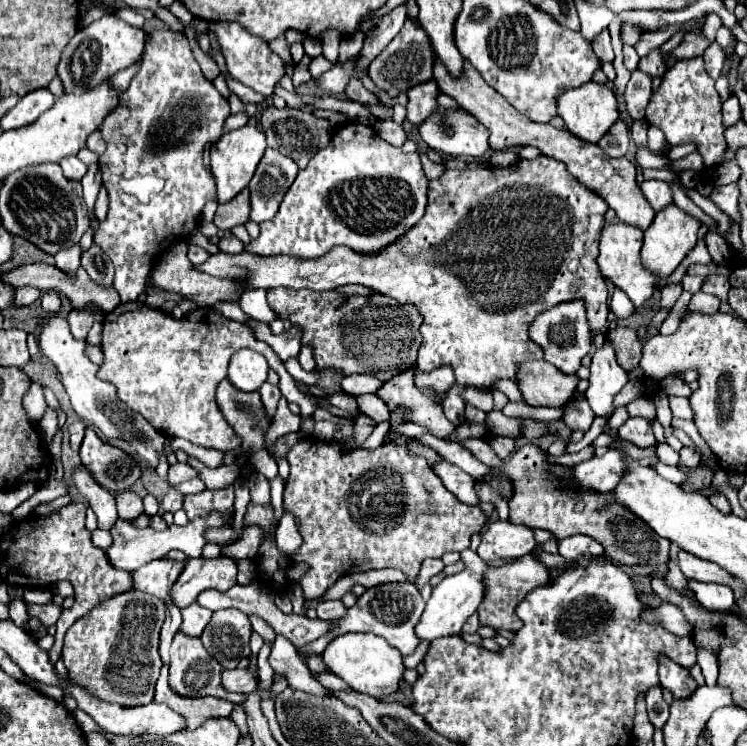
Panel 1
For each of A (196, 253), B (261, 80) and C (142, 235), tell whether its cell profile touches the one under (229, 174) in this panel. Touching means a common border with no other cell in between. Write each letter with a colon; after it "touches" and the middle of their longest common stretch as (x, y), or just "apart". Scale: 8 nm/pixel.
A: apart
B: apart
C: touches (214, 182)

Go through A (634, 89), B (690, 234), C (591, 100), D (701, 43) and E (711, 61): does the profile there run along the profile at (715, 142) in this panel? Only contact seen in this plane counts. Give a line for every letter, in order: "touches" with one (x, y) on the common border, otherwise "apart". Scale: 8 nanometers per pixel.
A: touches (647, 104)
B: apart
C: apart
D: touches (689, 57)
E: touches (705, 69)

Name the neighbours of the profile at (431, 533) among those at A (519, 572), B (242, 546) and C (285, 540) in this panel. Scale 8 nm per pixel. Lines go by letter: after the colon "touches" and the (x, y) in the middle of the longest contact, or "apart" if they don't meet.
A: apart
B: touches (261, 535)
C: touches (298, 532)

